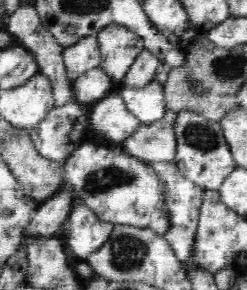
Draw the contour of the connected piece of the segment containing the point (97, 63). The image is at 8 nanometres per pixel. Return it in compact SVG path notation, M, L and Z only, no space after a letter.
M85 38L74 46L64 48L64 62L67 78L71 81L101 69L102 55L96 38Z

